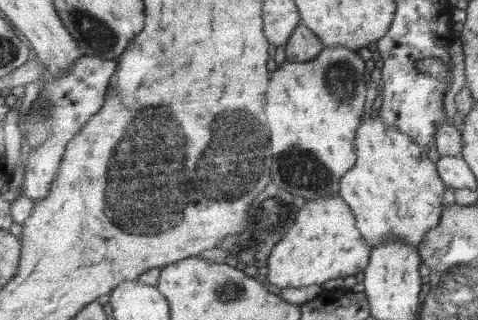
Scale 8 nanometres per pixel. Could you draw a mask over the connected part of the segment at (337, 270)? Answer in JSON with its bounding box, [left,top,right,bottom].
[265,196,369,289]

